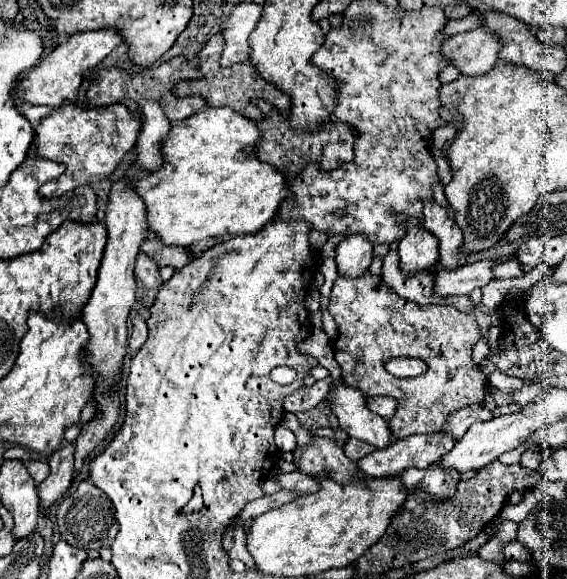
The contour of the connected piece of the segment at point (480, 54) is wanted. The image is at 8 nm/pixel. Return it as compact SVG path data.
M477 27L451 37L443 45L443 53L463 75L483 75L495 67L501 47L501 39L495 31Z

